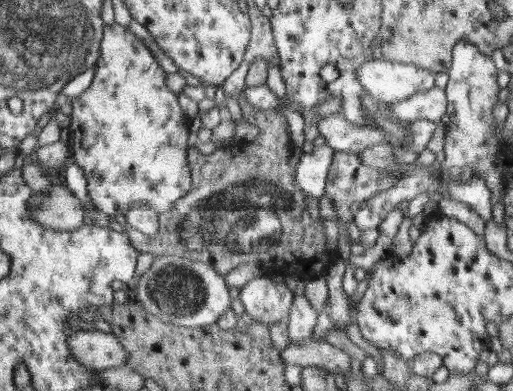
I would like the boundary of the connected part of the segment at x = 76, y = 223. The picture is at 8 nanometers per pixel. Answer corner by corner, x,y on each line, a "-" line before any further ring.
54,185
52,193
35,193
29,208
33,218
56,231
76,231
89,222
83,201
71,188

